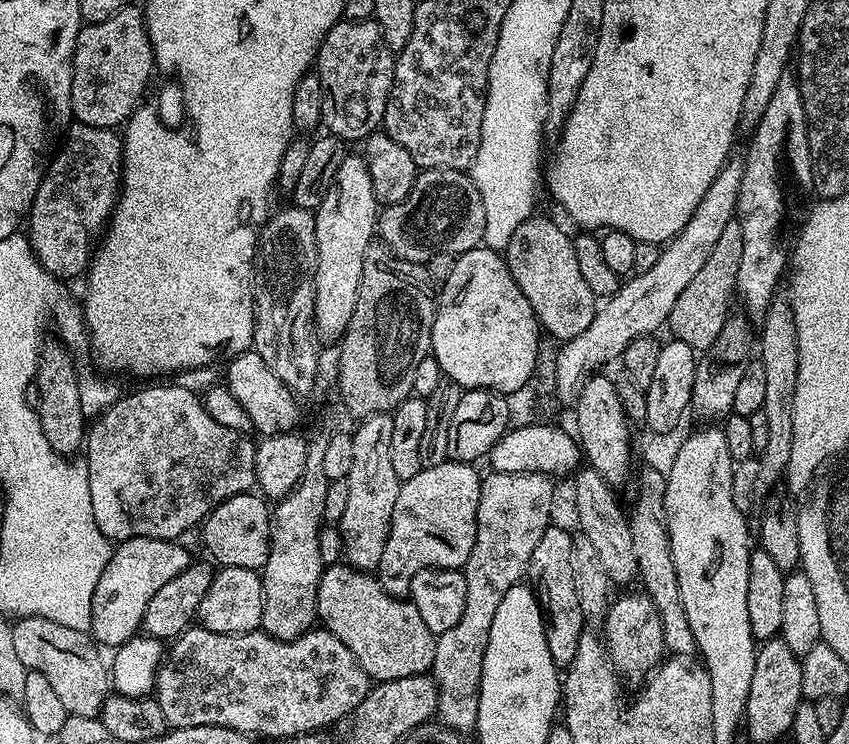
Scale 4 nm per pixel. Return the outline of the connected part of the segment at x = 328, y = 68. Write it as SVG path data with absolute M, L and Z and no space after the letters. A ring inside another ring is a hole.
M341 18L321 40L314 65L316 76L322 82L323 127L345 142L367 140L383 125L395 69L396 56L386 46L386 38L382 38L375 19Z

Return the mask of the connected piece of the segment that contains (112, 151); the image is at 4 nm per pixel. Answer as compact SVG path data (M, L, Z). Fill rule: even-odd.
M76 122L67 129L63 140L64 145L61 146L60 153L51 157L26 217L26 235L36 261L51 276L57 278L69 278L68 276L76 276L79 272L81 275L87 269L98 241L107 229L108 221L112 219L112 209L115 208L120 194L120 177L124 162L124 141L119 131Z

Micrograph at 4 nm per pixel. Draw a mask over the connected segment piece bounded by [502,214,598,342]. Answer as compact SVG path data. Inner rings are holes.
M533 214L514 230L510 242L502 249L510 274L514 282L518 282L518 290L526 294L526 302L530 302L541 329L547 335L549 332L556 342L578 338L578 334L594 322L598 307L597 296L590 286L586 286L578 271L578 257L574 254L572 241L573 237L567 236L554 221Z

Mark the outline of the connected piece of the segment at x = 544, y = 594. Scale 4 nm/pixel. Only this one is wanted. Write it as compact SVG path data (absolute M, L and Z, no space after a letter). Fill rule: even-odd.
M549 526L542 534L538 546L534 546L534 554L530 554L526 573L527 583L536 593L536 601L544 615L546 647L550 650L550 658L560 670L567 669L568 664L574 662L574 653L578 651L578 638L586 631L582 606L578 603L578 590L574 586L574 569L570 562L572 537L571 531Z

